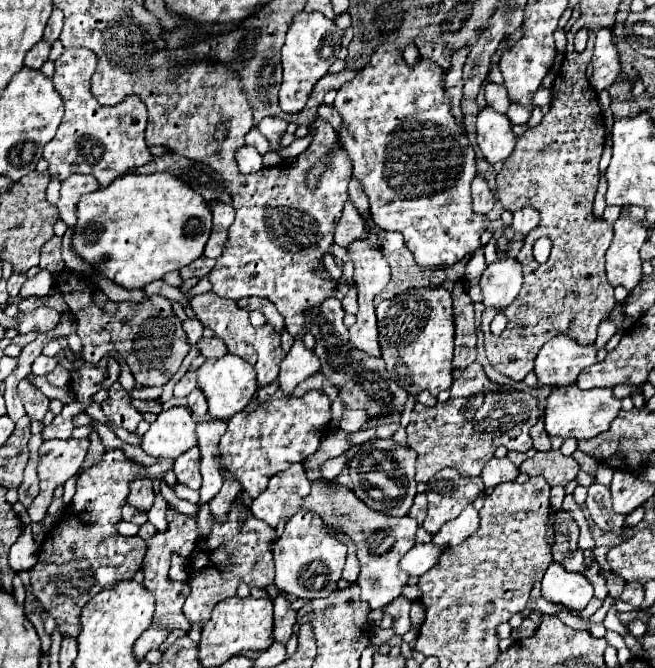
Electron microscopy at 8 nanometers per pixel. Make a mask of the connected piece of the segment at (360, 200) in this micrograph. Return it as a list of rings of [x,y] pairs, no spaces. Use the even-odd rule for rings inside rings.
[[[355,180],[349,182],[349,198],[351,198],[351,202],[355,204],[355,208],[359,210],[359,214],[361,214],[363,218],[369,218],[369,216],[371,216],[371,214],[369,214],[369,200],[367,200],[367,196],[363,194],[363,188],[359,186],[359,182],[355,182]]]

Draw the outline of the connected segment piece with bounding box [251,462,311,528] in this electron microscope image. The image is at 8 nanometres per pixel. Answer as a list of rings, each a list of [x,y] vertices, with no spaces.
[[[299,462],[271,478],[267,490],[253,500],[251,512],[255,518],[277,528],[281,520],[289,520],[303,506],[303,498],[309,494],[311,482]]]

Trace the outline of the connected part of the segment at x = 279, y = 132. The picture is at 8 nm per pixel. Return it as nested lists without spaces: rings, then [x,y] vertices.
[[[263,118],[263,120],[257,124],[257,130],[259,130],[273,146],[279,144],[279,138],[285,134],[285,128],[287,128],[287,122],[285,122],[285,120],[279,120],[279,118]]]

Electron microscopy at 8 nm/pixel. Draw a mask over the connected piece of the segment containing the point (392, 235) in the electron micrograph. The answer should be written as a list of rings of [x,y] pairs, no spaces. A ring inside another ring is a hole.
[[[385,232],[383,238],[381,238],[381,248],[385,252],[395,252],[395,250],[399,250],[403,246],[405,246],[403,234],[399,234],[399,232]]]

